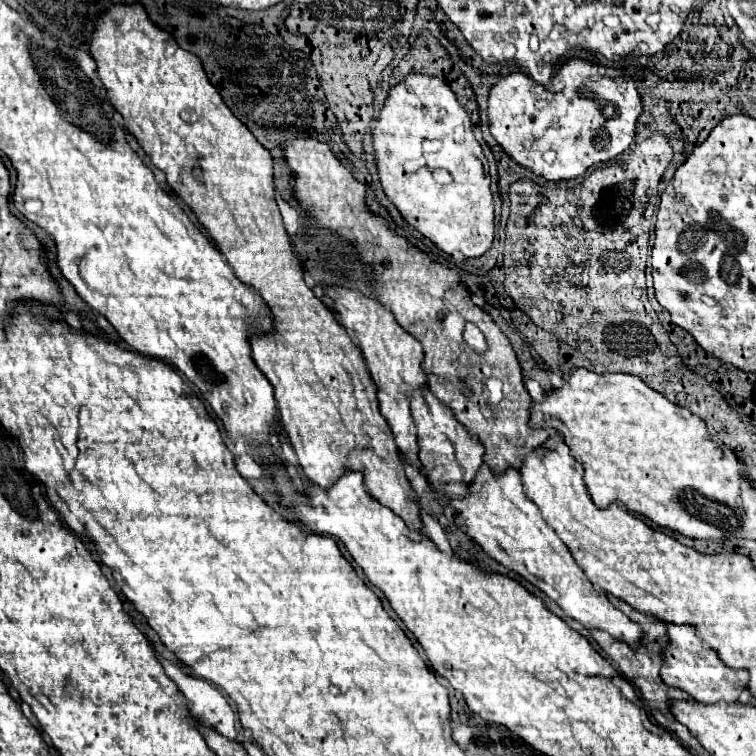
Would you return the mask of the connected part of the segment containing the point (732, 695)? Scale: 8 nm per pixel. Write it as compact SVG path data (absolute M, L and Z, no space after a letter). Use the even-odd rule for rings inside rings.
M669 625L667 627L671 645L665 649L665 663L661 667L661 679L669 687L677 687L685 691L691 699L699 703L735 703L739 701L743 689L747 689L749 673L747 669L729 669L719 661L713 649L707 649L701 641L699 635L695 633L695 627L691 625Z

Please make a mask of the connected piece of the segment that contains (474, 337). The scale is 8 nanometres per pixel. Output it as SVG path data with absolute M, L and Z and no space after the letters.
M465 329L465 341L471 345L471 349L477 349L477 353L487 351L487 341L479 329Z

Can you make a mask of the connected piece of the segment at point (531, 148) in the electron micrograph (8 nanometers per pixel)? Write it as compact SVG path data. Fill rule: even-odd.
M583 59L565 61L563 67L551 77L547 85L531 81L531 77L527 77L525 73L511 73L499 83L495 83L489 93L491 135L519 165L529 167L547 181L575 179L583 175L585 169L615 159L631 145L639 113L641 113L641 101L635 83L631 79L625 79L617 69ZM621 79L625 83L625 91L621 91L619 87Z

